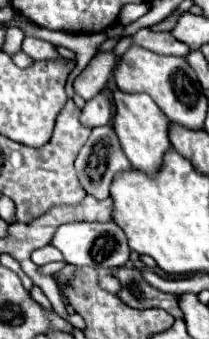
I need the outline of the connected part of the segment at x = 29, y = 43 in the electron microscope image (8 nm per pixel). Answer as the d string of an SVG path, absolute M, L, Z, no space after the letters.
M26 36L24 38L22 50L35 61L50 60L50 58L58 58L60 56L50 42L40 40L40 38L34 38L34 36Z

